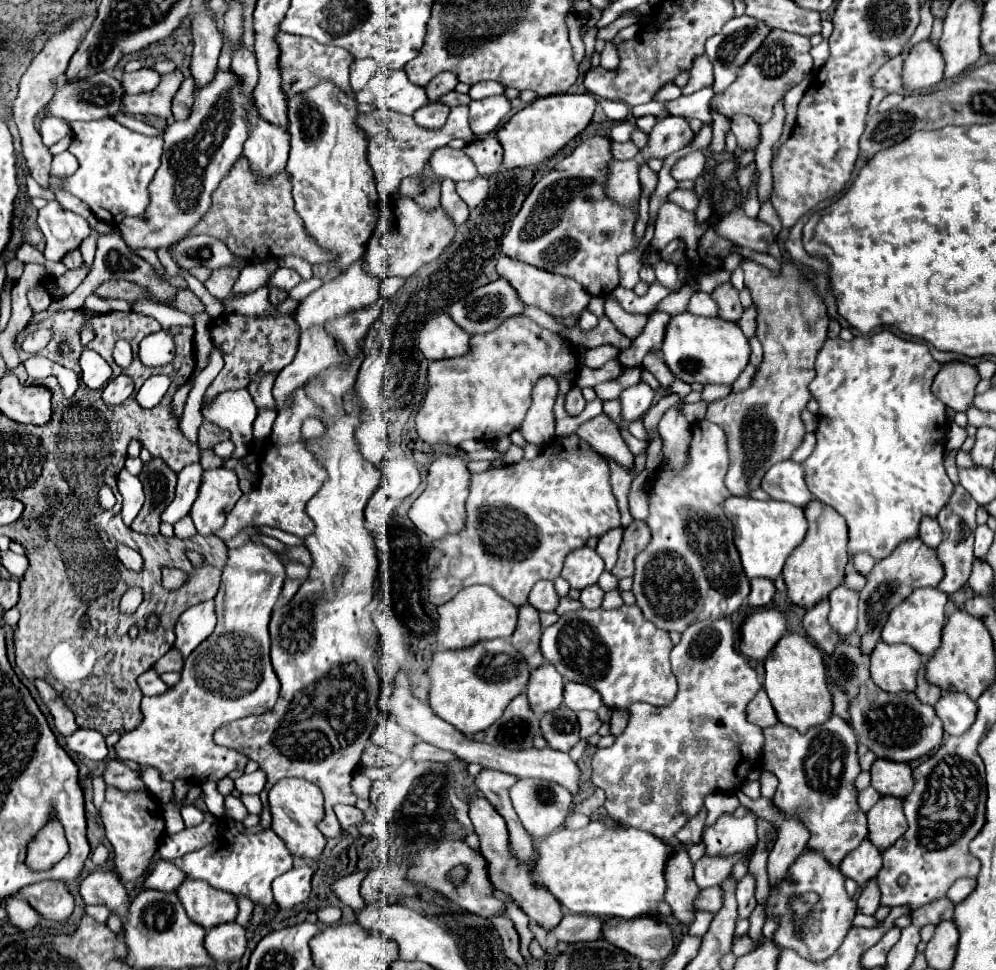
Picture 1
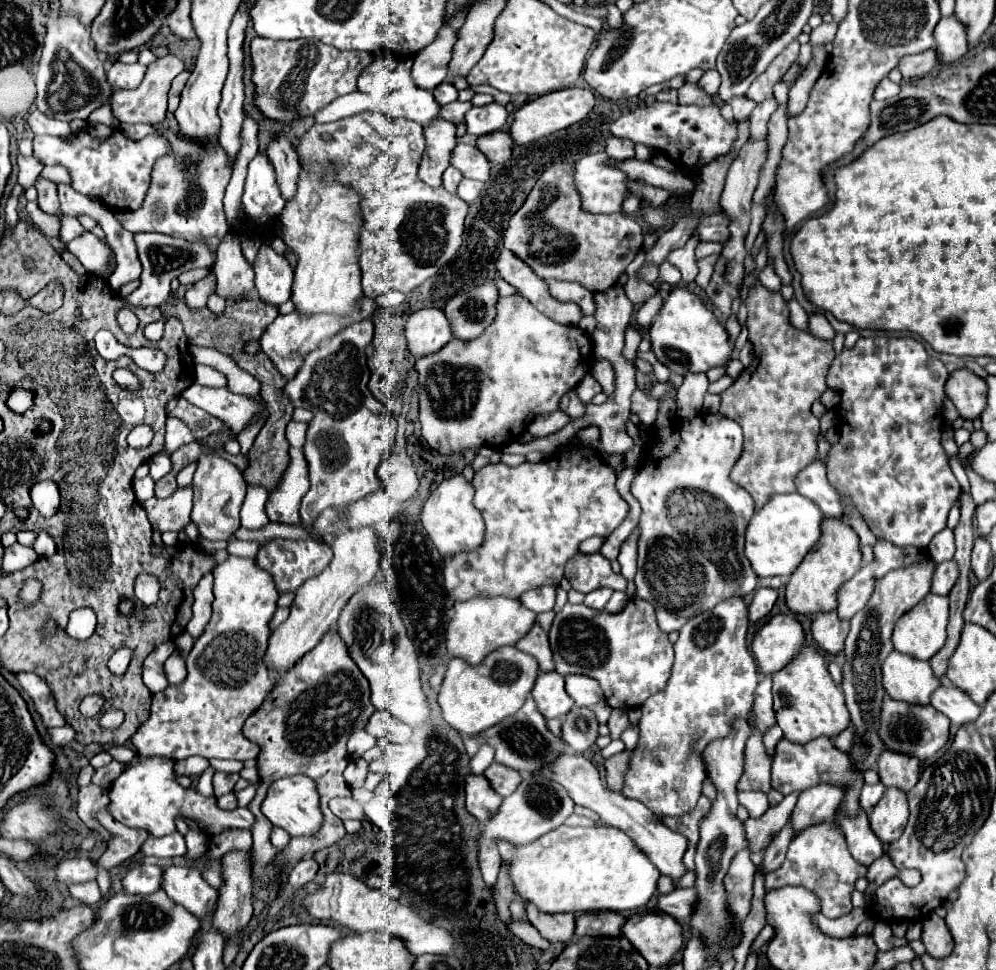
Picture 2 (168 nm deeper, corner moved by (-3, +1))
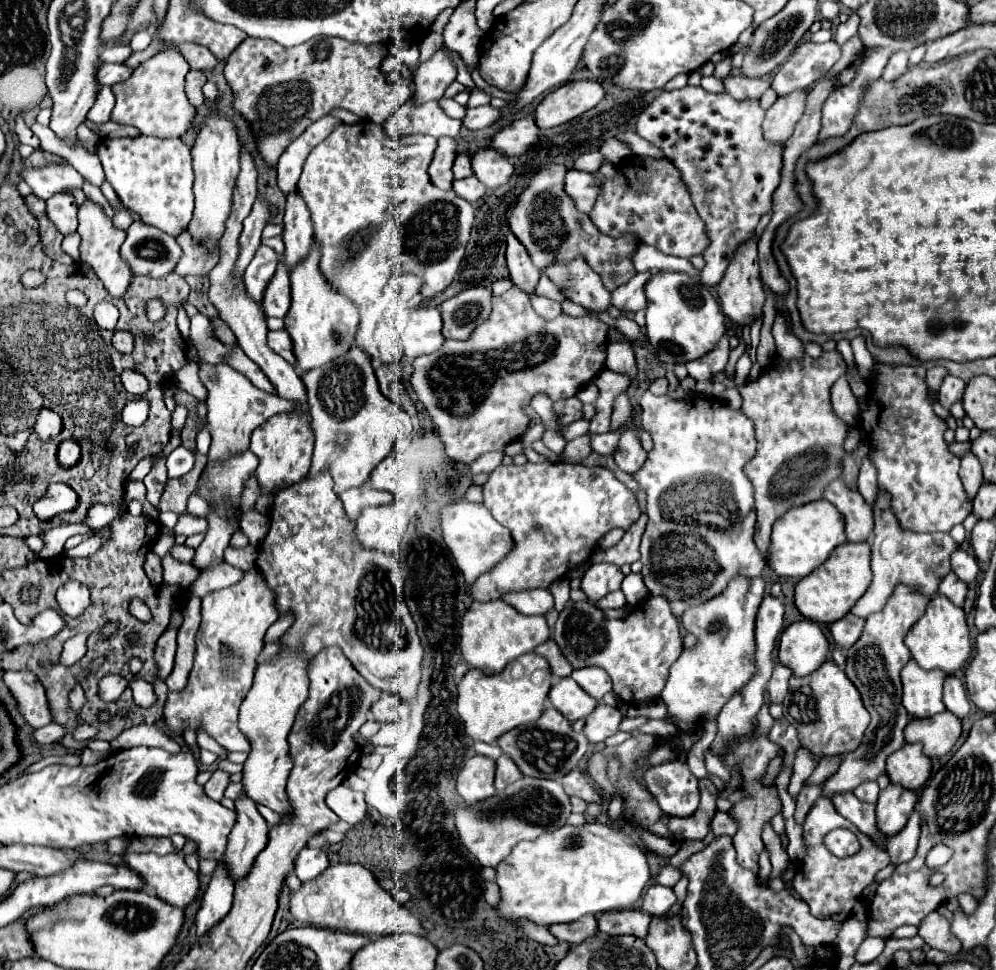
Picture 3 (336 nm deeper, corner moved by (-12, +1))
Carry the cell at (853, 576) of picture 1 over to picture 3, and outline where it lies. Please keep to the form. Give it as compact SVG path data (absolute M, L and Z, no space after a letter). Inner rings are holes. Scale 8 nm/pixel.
M868 456L864 458L864 464L860 468L858 490L860 490L862 498L874 508L876 498L878 498L878 484L876 484L876 468L872 468L872 462L868 460Z

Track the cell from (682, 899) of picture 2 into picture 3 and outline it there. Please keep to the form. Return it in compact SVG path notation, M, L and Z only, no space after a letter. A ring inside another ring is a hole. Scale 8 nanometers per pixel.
M650 886L646 896L644 896L644 904L642 908L652 914L652 916L664 916L672 906L676 904L676 894L672 888L666 886Z

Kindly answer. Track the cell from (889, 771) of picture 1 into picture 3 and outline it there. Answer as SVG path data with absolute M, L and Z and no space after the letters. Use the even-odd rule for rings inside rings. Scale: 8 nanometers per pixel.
M906 744L886 760L886 774L892 784L908 790L922 790L932 776L932 762L916 744Z

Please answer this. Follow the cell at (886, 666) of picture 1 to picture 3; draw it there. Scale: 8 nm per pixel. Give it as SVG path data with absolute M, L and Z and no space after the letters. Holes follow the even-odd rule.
M910 660L900 672L904 694L902 704L908 714L918 718L928 718L946 710L942 702L942 684L946 674L942 670L922 670L914 660Z

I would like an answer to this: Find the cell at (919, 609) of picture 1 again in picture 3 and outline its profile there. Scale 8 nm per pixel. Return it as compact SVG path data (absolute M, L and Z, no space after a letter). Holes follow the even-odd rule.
M932 596L926 608L926 614L908 630L904 644L908 646L912 658L924 670L944 670L946 674L954 674L956 670L964 668L970 658L970 634L968 624L964 618L964 610L954 606L946 596Z

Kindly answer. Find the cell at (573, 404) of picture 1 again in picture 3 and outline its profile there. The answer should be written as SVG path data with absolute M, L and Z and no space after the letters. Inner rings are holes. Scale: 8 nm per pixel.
M572 396L572 398L568 398L568 400L558 400L558 402L554 402L554 412L558 414L558 418L560 418L560 422L564 424L564 426L568 426L568 424L572 424L574 420L580 420L584 414L582 414L582 402L576 398L576 396Z

